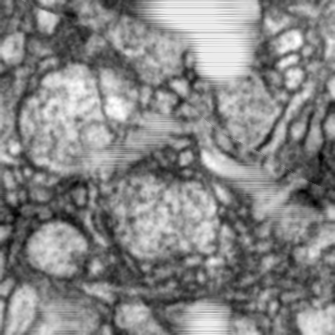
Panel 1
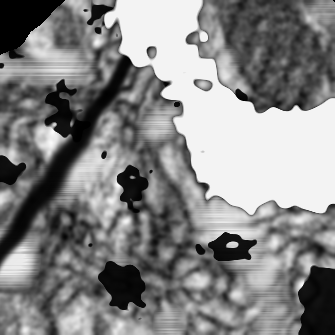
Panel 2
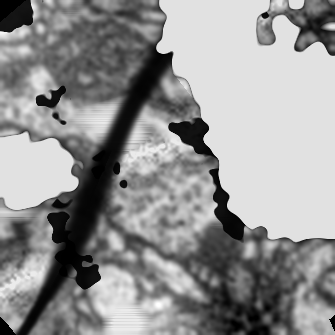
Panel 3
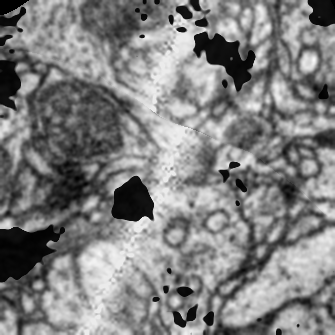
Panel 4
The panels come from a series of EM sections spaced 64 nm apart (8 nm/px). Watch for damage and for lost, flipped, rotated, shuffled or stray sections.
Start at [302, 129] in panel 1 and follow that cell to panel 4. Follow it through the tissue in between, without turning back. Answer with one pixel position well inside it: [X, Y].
[283, 96]

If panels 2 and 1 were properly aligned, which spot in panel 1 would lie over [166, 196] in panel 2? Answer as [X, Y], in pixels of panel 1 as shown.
[231, 191]

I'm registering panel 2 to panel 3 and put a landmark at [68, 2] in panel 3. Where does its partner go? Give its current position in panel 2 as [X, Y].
[333, 21]

